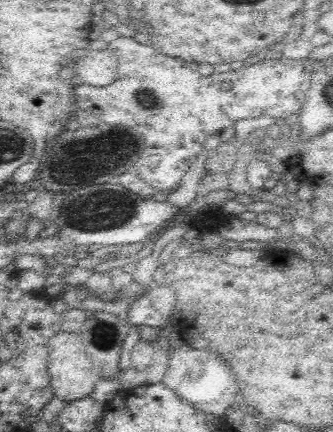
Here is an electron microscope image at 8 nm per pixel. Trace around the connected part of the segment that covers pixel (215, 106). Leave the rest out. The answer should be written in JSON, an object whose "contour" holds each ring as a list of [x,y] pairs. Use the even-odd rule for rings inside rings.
{"contour":[[[118,37],[109,44],[108,49],[118,59],[119,69],[116,81],[102,88],[87,84],[72,87],[75,109],[78,115],[90,121],[122,124],[140,132],[143,149],[139,159],[134,163],[133,172],[150,187],[165,194],[177,187],[190,165],[200,155],[204,142],[211,134],[230,127],[239,119],[254,120],[254,117],[270,116],[279,120],[298,112],[305,103],[307,92],[311,87],[311,75],[317,68],[310,59],[306,58],[265,60],[259,57],[253,65],[246,64],[238,70],[232,69],[227,73],[214,72],[204,77],[199,73],[196,62],[181,61],[158,53],[148,42],[137,37]],[[223,82],[230,82],[232,88],[223,91]]]}

